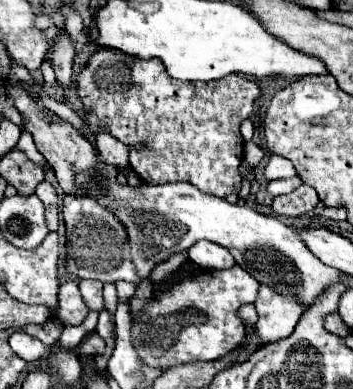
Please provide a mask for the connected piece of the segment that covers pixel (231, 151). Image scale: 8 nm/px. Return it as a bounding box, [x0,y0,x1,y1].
[77,49,261,197]

